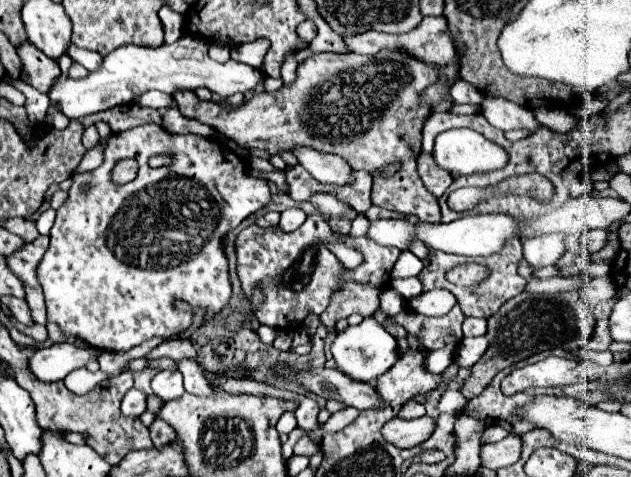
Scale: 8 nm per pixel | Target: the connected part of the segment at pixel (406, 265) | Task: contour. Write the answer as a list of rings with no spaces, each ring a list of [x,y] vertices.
[[[404,250],[398,258],[398,262],[392,268],[392,278],[412,278],[418,276],[418,272],[422,270],[422,262],[420,258],[416,258],[410,250]]]

